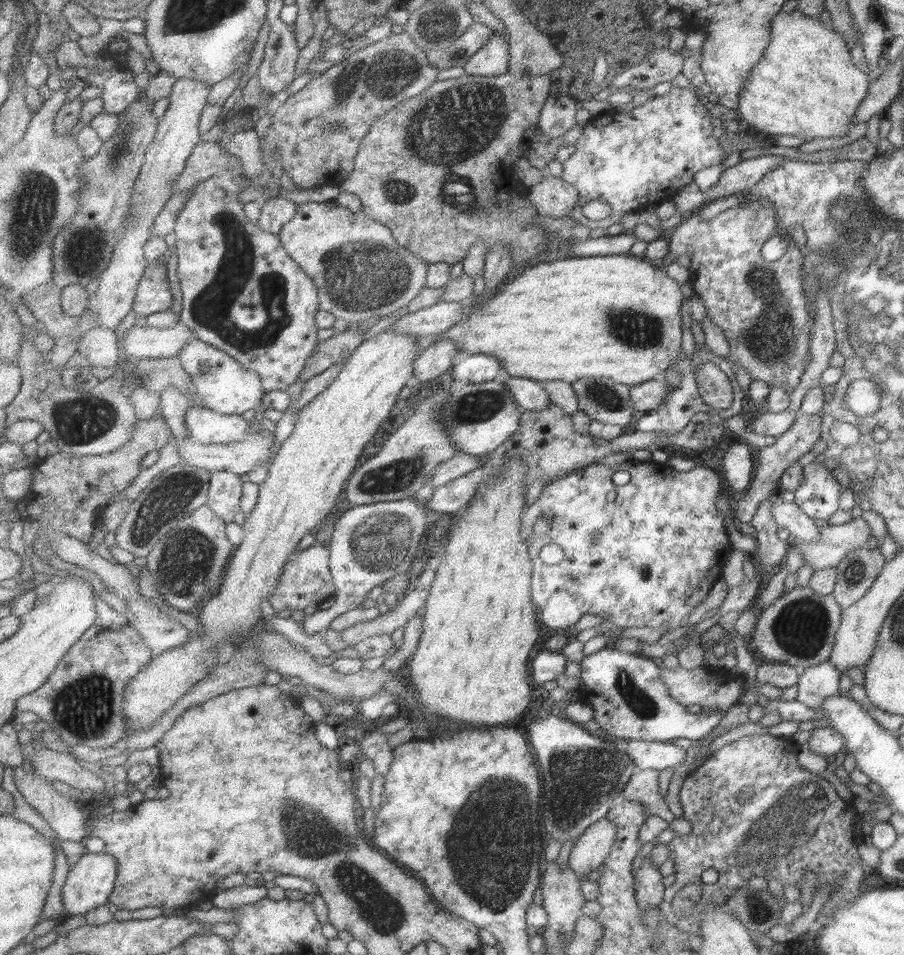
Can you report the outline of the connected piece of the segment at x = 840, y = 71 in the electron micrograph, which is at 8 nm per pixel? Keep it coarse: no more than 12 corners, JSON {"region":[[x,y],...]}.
{"region":[[779,11],[735,110],[842,138],[871,79],[817,17]]}

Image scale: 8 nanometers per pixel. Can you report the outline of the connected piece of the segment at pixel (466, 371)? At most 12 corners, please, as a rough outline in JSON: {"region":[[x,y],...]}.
{"region":[[485,353],[464,354],[453,378],[482,383],[497,378],[501,360]]}

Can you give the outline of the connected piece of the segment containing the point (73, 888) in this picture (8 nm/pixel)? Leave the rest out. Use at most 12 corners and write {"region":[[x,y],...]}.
{"region":[[87,852],[63,887],[66,915],[108,904],[117,858]]}

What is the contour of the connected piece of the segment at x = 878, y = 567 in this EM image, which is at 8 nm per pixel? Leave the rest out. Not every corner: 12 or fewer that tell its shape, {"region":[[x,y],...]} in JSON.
{"region":[[867,543],[837,564],[830,593],[847,609],[873,584],[884,558]]}

